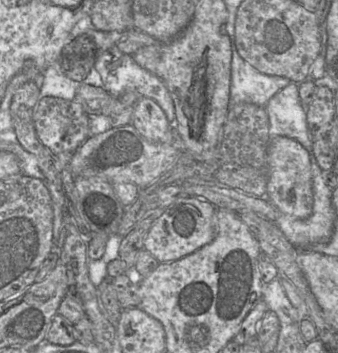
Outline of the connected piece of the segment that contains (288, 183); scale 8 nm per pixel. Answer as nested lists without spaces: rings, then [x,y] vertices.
[[[272,137],[267,149],[266,198],[283,214],[307,219],[313,212],[314,196],[309,152],[295,139]]]

